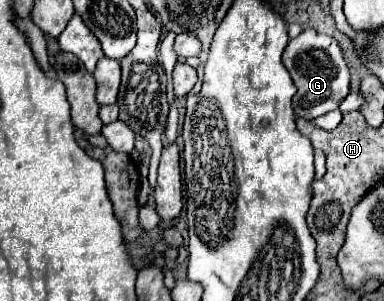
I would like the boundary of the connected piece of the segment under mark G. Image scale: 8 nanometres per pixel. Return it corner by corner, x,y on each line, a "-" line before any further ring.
303,30
285,48
283,64
291,72
291,78
293,78
295,86
297,86
297,94
293,96
293,110
295,110
297,118
309,118
309,120
313,120
317,116
323,116
323,114
335,110
345,100
345,96
349,94
349,68
347,68
347,64
343,60
343,54
341,54
341,48
339,48
337,40
333,40
327,34
319,34
315,30

